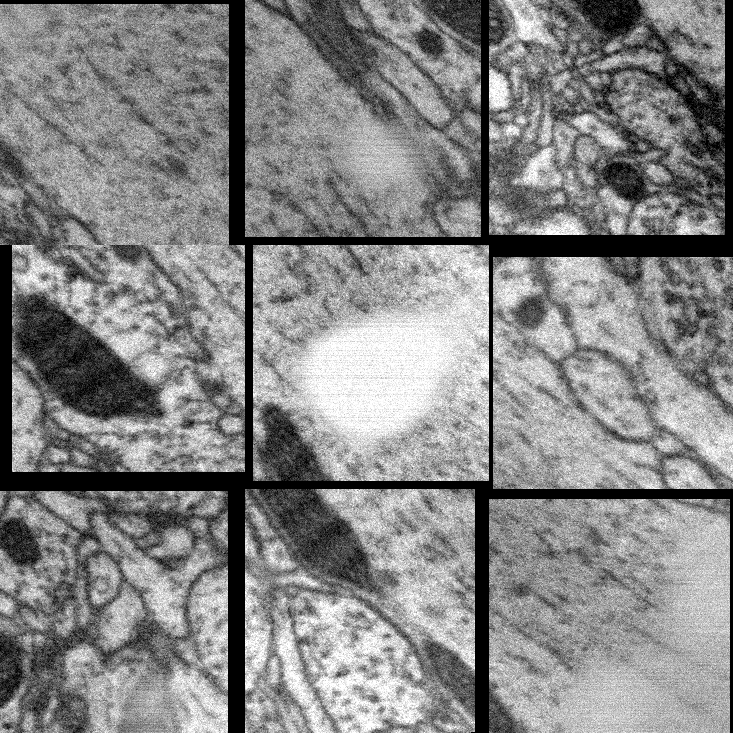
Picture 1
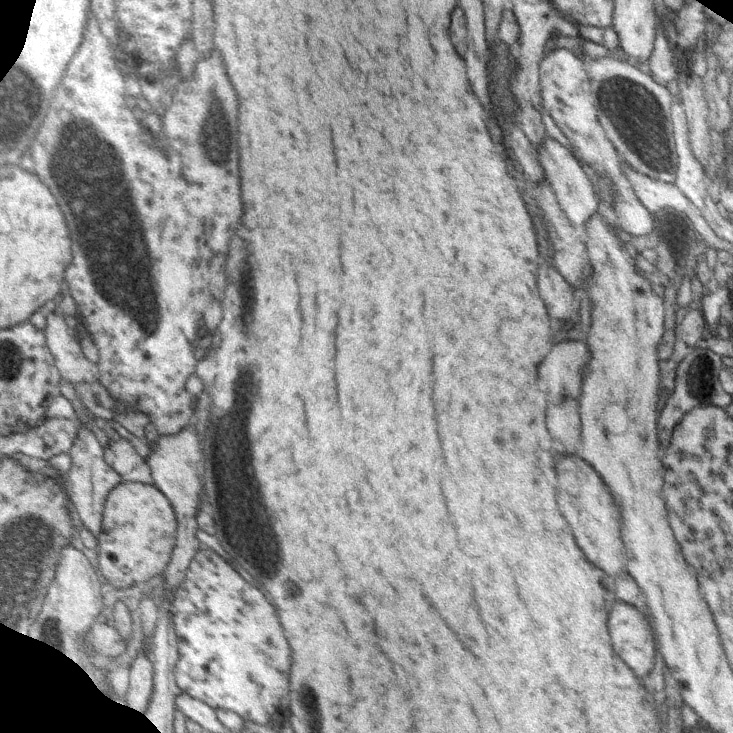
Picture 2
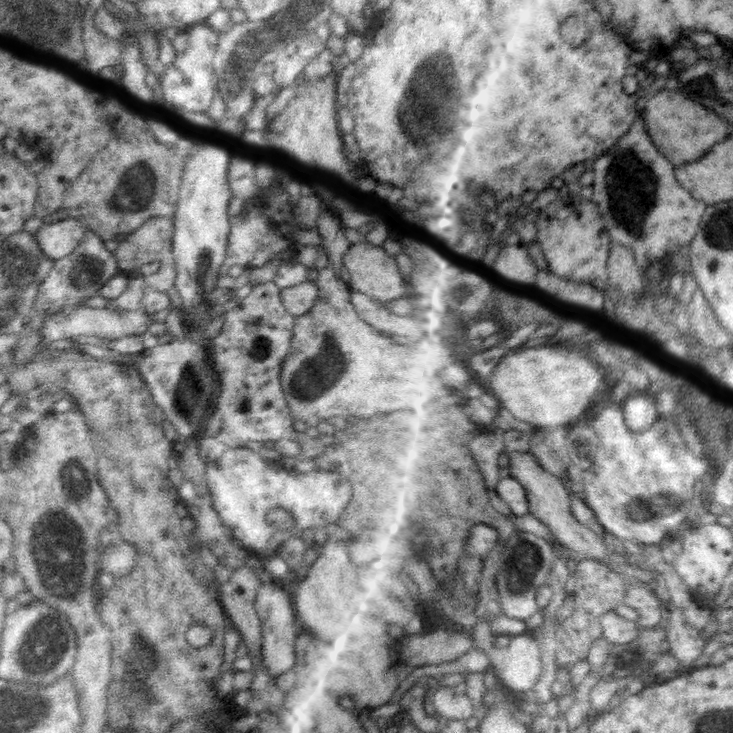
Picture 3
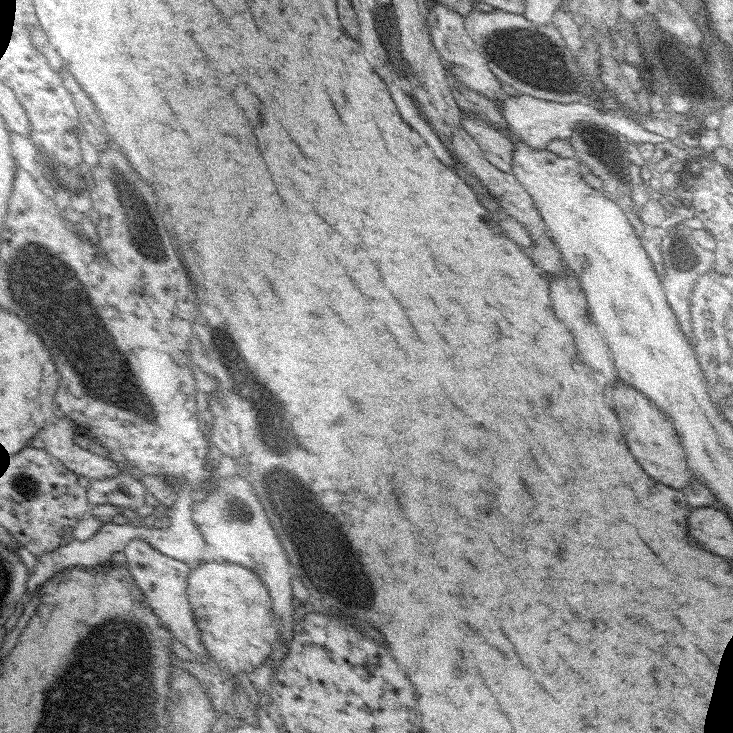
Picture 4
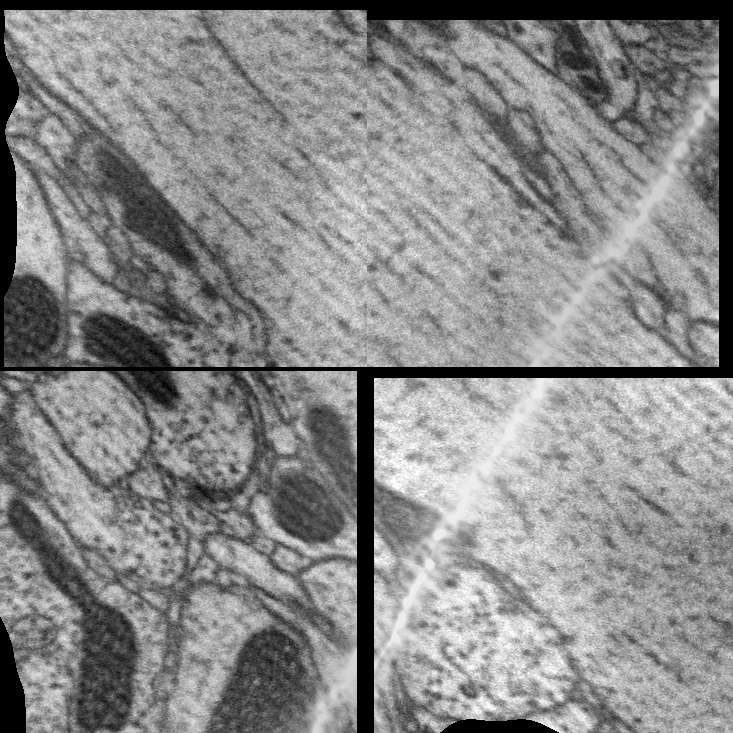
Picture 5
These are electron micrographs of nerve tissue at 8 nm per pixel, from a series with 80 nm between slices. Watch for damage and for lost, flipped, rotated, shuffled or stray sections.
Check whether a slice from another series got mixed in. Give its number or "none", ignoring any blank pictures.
3

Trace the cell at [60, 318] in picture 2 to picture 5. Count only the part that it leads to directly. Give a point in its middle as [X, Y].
[148, 483]

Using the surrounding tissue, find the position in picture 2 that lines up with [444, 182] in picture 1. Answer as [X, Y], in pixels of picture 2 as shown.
[553, 249]

